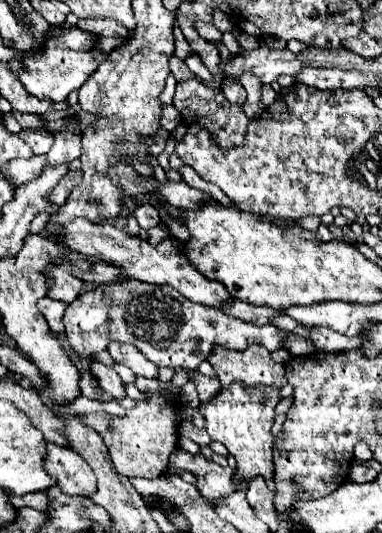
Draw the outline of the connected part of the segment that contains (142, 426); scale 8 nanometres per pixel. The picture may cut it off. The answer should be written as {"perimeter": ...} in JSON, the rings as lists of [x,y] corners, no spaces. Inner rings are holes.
{"perimeter":[[[151,397],[149,403],[137,403],[137,407],[127,411],[125,417],[113,417],[107,413],[83,415],[83,421],[87,421],[87,425],[95,427],[95,431],[103,435],[117,473],[129,479],[161,477],[163,465],[167,465],[167,457],[171,455],[171,451],[175,451],[177,429],[181,423],[179,405],[165,403],[167,401],[159,401],[159,397]]]}

